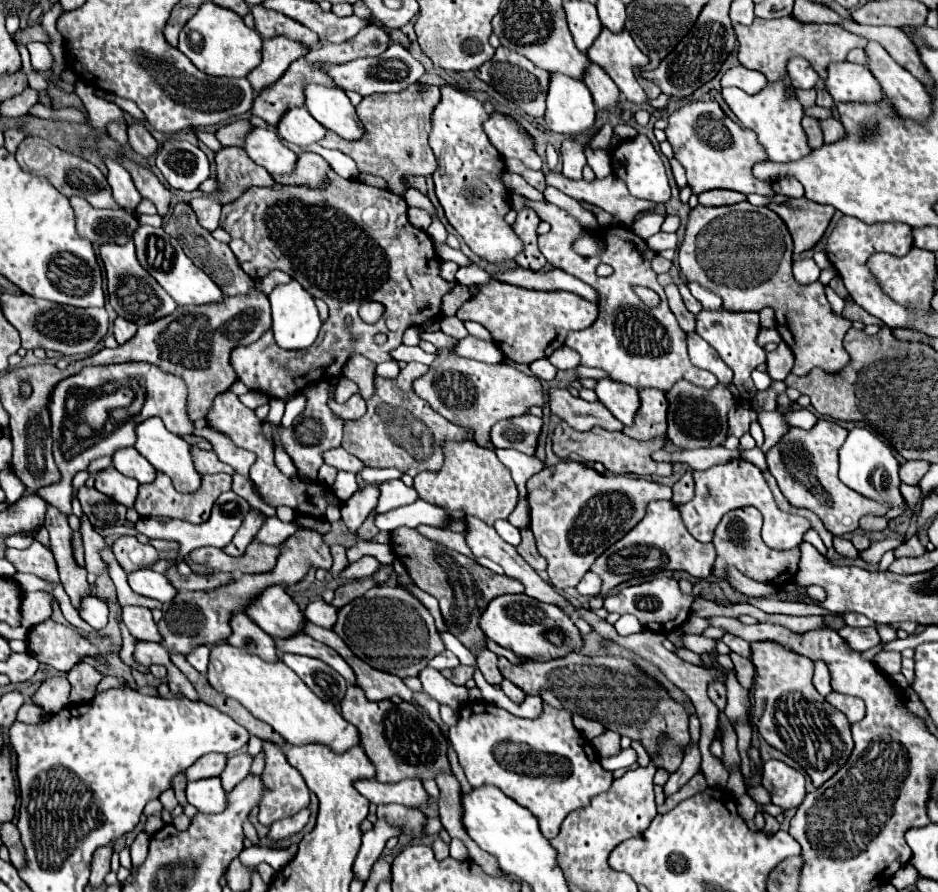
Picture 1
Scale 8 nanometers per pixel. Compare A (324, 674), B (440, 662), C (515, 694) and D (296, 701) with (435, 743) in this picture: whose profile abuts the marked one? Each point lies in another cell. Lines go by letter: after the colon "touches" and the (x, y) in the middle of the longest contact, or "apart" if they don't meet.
A: touches (343, 697)
B: apart
C: apart
D: touches (351, 724)

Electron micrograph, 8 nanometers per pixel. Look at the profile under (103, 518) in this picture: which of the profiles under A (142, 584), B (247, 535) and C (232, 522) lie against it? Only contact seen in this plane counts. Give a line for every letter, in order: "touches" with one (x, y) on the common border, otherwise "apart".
A: apart
B: apart
C: touches (112, 526)

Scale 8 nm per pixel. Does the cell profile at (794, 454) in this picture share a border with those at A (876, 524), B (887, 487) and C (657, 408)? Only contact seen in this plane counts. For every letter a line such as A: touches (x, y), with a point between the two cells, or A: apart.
A: touches (869, 514)
B: touches (852, 488)
C: apart

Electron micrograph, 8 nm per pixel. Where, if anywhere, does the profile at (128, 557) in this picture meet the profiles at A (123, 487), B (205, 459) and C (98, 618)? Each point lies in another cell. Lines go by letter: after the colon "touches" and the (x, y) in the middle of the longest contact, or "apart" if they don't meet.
A: apart
B: apart
C: apart

